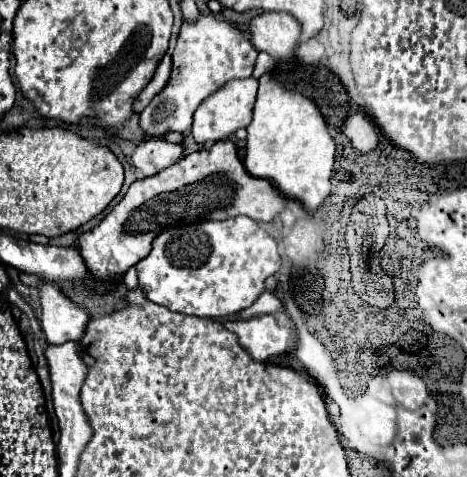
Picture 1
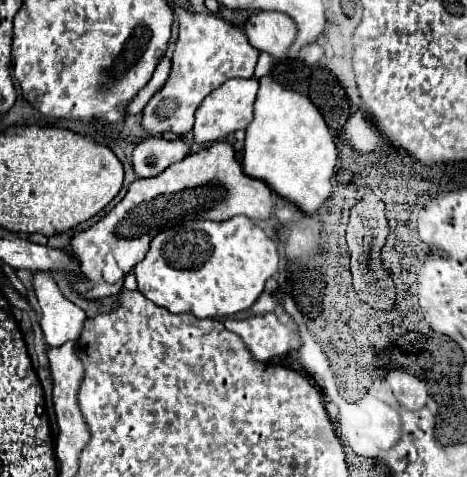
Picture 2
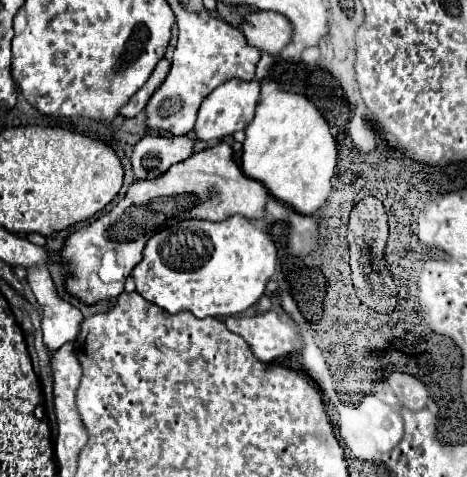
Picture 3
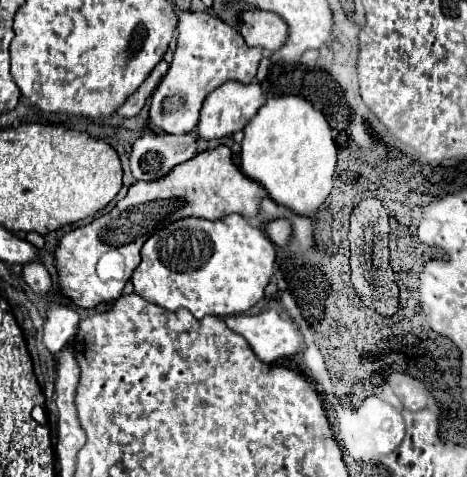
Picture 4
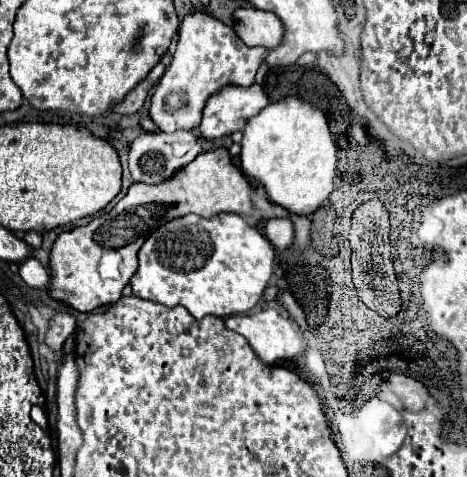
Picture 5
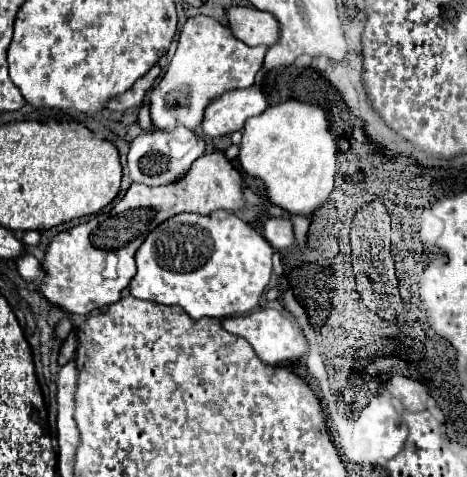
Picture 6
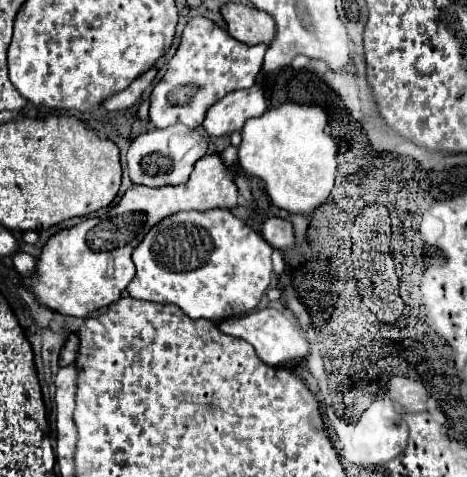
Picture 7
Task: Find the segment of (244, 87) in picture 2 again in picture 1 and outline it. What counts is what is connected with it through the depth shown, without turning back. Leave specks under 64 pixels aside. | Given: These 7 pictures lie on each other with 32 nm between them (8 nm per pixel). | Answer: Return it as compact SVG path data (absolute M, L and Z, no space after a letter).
M246 78L246 80L232 80L224 84L214 96L208 96L208 100L204 100L204 104L200 104L200 108L194 112L194 122L192 122L194 140L198 144L212 144L228 138L238 128L246 128L252 122L256 90L258 90L258 80Z

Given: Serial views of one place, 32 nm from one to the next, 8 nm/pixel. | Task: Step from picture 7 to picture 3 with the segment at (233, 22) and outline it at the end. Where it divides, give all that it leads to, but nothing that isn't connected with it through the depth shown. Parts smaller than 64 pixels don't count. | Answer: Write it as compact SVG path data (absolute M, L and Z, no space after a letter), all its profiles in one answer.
M252 12L242 22L242 32L250 46L278 56L292 40L292 22L276 12Z

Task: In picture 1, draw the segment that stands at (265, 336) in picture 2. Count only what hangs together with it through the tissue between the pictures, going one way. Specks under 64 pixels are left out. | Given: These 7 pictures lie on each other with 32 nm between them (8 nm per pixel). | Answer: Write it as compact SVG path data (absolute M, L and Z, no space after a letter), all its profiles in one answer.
M270 314L254 316L250 320L226 322L224 326L238 336L240 346L258 362L286 352L290 340L292 346L296 342L296 334L288 328L280 328Z

